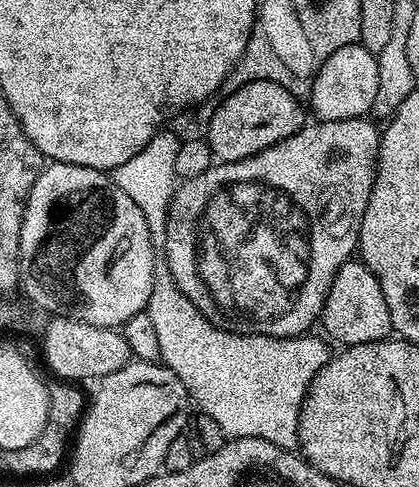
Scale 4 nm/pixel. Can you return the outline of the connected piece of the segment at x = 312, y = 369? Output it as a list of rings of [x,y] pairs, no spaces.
[[[165,269],[159,270],[155,274],[154,292],[150,298],[148,313],[152,317],[152,325],[156,325],[156,337],[160,337],[161,362],[170,367],[172,373],[176,373],[176,377],[180,377],[180,381],[184,381],[186,392],[190,394],[191,400],[201,414],[212,417],[212,421],[216,421],[216,425],[220,425],[220,429],[224,429],[224,433],[229,438],[260,437],[264,441],[272,441],[272,445],[280,445],[286,451],[294,451],[298,447],[298,418],[302,412],[302,402],[306,400],[306,390],[310,388],[310,383],[316,377],[316,373],[329,361],[332,354],[331,344],[325,338],[317,339],[314,333],[307,333],[293,339],[277,339],[271,335],[239,335],[237,331],[223,331],[215,323],[208,321],[208,317],[204,317],[204,313],[200,313],[196,309],[196,305],[192,305],[192,301],[188,301],[188,297],[184,297],[184,293],[180,293],[176,281]]]

